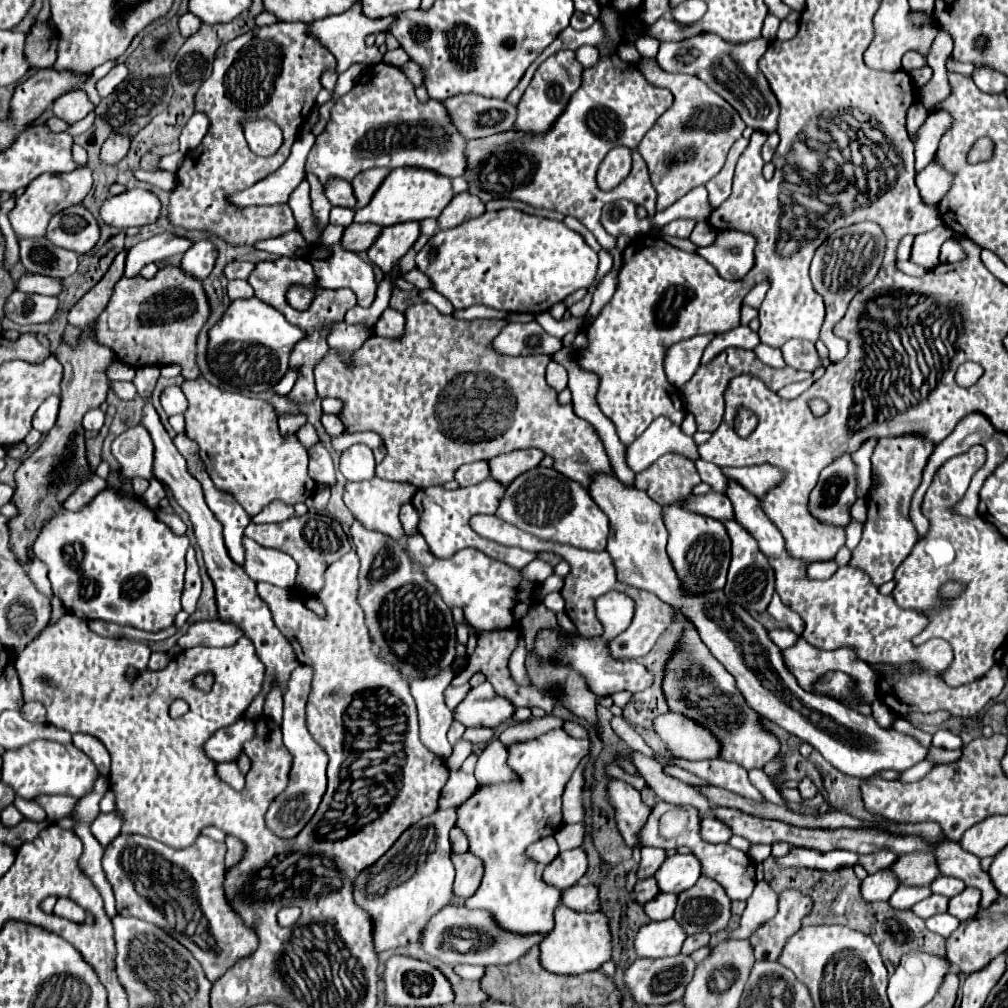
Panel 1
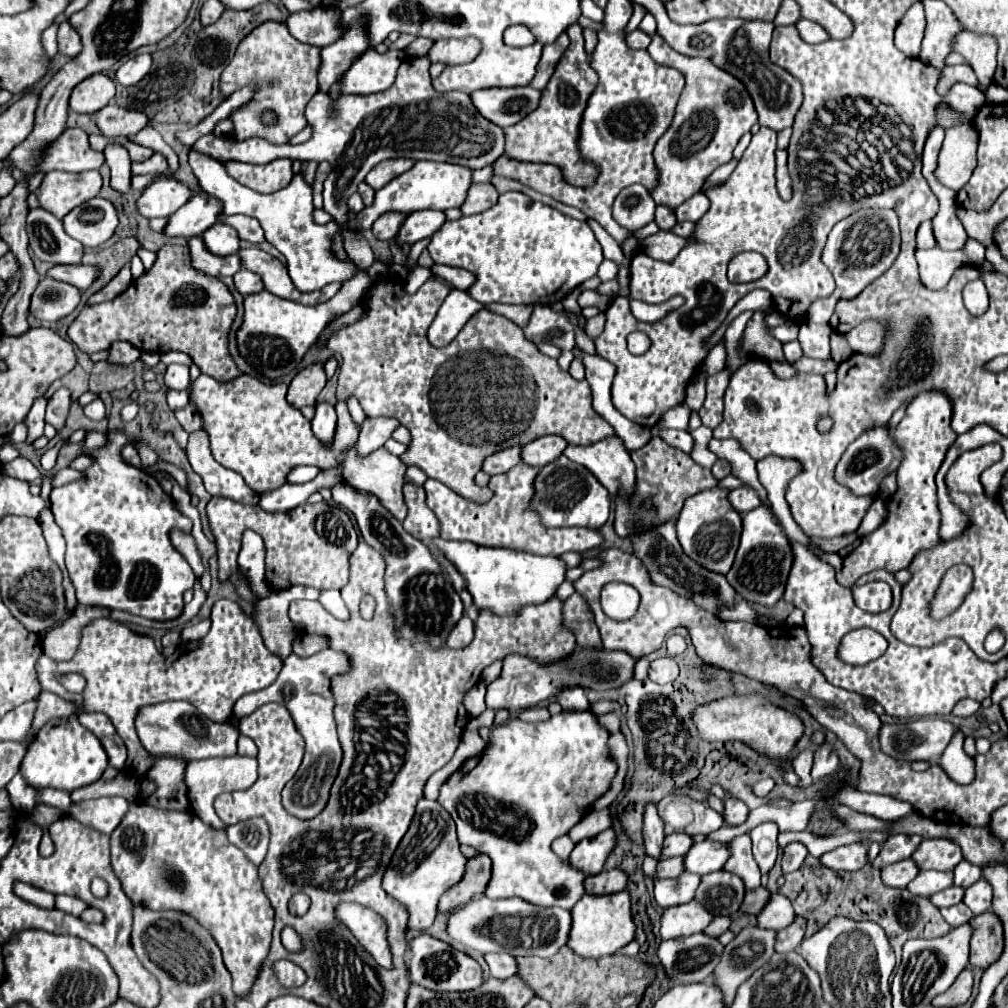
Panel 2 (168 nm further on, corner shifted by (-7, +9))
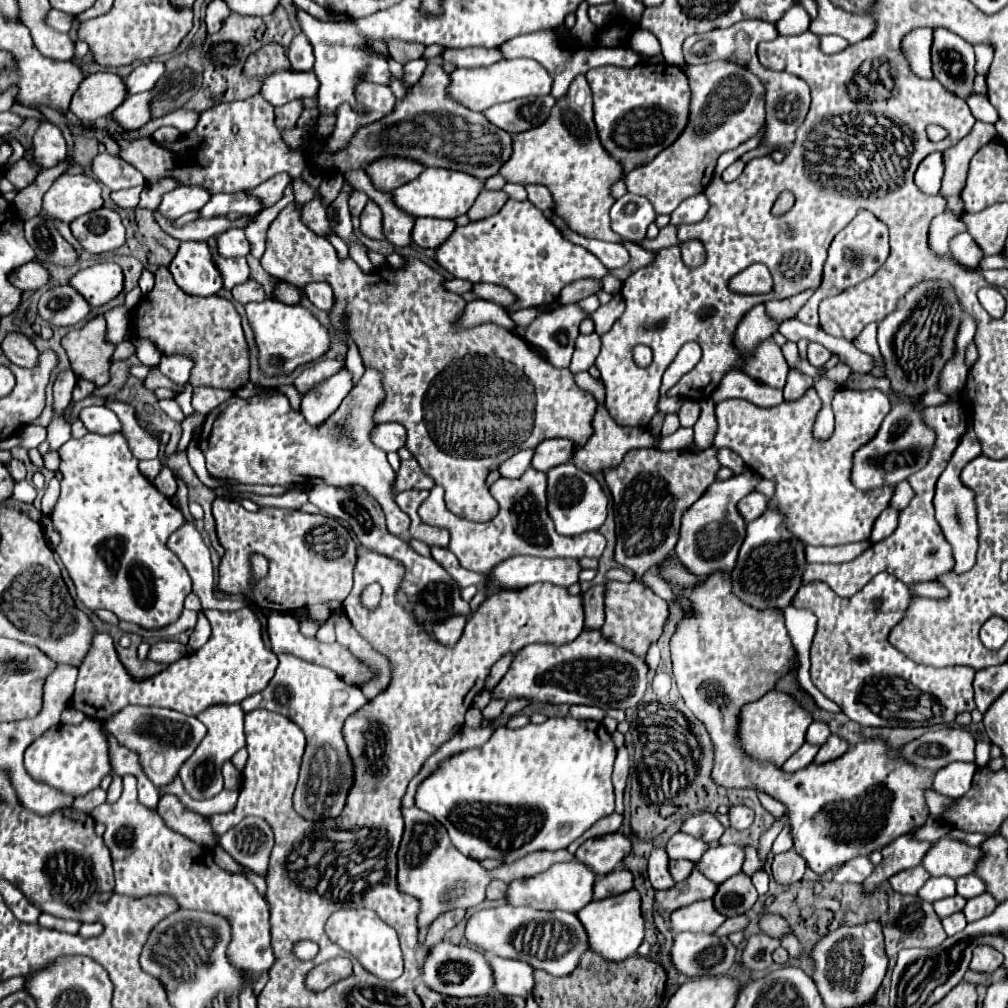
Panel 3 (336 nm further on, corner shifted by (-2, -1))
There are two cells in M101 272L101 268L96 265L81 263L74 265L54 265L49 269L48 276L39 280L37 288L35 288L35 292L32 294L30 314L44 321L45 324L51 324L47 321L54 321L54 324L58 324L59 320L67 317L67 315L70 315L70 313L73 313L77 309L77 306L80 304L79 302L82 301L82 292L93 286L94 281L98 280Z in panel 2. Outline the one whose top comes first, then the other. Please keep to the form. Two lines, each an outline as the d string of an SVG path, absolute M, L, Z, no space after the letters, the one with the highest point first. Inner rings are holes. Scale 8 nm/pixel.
M74 264L74 265L54 265L48 271L48 277L53 277L58 281L70 283L81 292L93 286L98 280L101 268L96 265Z
M47 276L39 280L32 294L30 314L45 324L51 324L47 321L58 324L59 320L77 309L80 301L82 301L80 289Z

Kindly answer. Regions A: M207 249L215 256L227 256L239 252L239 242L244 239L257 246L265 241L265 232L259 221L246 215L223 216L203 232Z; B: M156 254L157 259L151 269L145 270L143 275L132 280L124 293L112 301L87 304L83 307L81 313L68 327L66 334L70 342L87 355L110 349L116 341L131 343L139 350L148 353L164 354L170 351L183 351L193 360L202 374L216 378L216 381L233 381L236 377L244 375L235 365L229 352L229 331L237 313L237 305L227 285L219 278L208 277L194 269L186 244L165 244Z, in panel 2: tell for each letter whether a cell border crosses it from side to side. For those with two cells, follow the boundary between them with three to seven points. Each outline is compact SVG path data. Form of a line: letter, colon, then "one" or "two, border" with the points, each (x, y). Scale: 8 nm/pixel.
A: two, border (219, 220), (229, 223), (241, 239)
B: one

